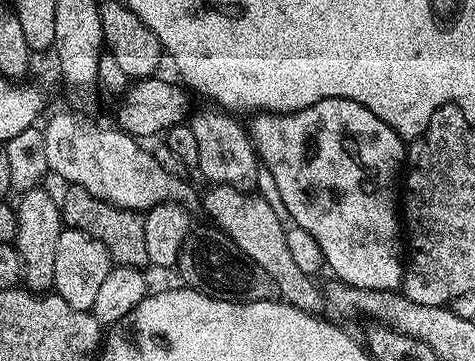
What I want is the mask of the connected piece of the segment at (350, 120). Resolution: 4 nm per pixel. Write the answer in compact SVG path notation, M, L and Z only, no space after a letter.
M325 98L316 100L300 112L260 112L250 117L249 133L255 146L255 152L262 167L273 176L273 182L290 216L290 223L296 228L308 231L317 242L323 255L323 263L331 267L334 279L343 281L349 286L357 286L365 290L378 292L393 292L402 285L404 261L399 261L399 236L401 240L401 196L395 193L395 179L401 176L401 169L405 164L405 140L387 120L377 118L373 110L361 106L361 102L353 102L349 98Z

